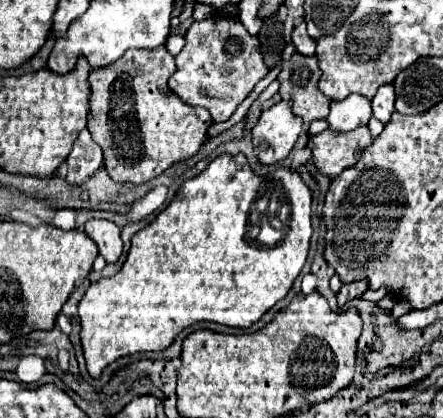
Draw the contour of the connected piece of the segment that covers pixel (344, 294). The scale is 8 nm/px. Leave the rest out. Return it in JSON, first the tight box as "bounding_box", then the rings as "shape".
{"bounding_box":[337,279,367,307],"shape":[[[359,279],[359,281],[351,281],[351,283],[343,283],[341,291],[337,293],[337,303],[339,303],[339,307],[343,307],[347,299],[361,295],[365,289],[367,289],[367,281],[365,281],[365,279]]]}

